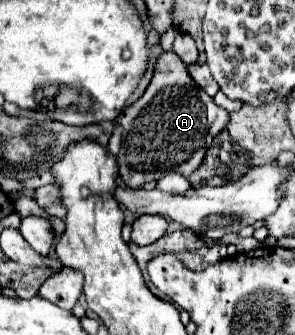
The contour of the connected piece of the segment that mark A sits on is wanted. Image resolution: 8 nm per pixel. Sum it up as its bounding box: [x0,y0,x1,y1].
[117,52,229,188]

